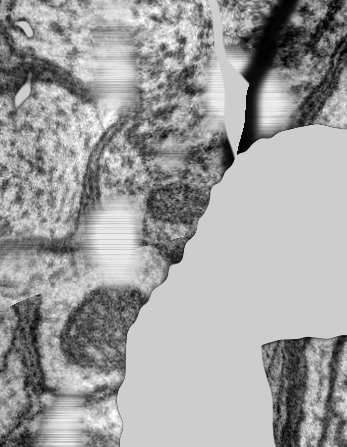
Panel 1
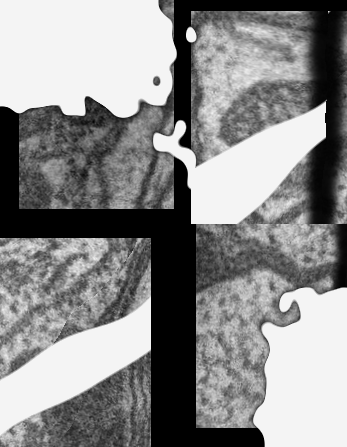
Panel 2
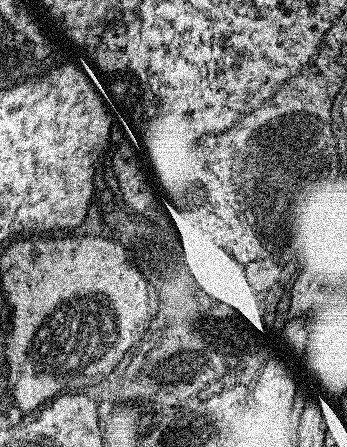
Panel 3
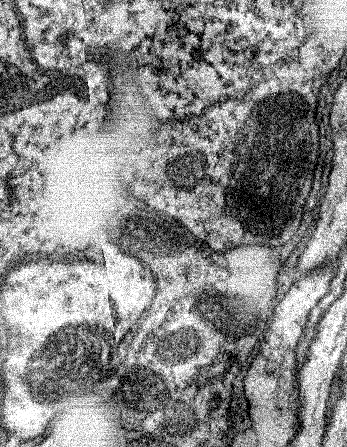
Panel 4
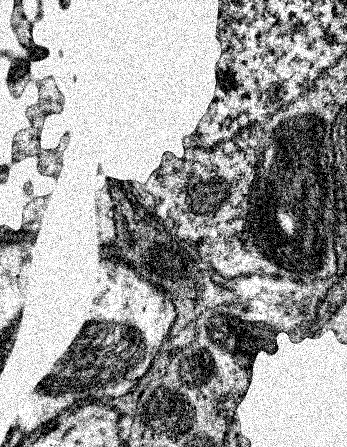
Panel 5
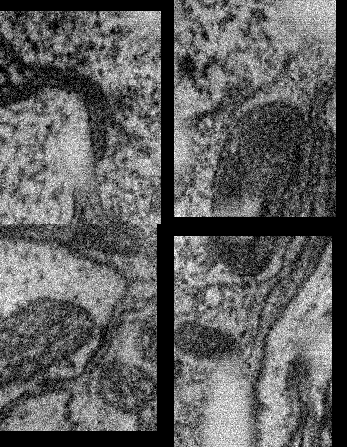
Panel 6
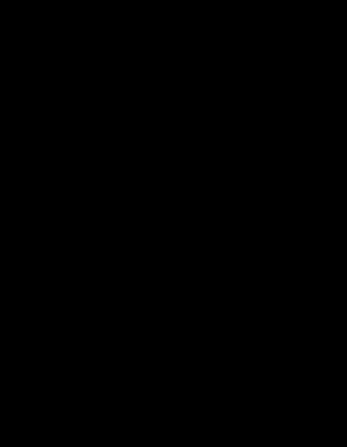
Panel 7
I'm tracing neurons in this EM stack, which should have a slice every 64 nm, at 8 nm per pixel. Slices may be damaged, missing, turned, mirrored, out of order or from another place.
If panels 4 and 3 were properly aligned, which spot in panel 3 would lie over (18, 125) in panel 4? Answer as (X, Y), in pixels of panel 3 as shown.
(13, 104)

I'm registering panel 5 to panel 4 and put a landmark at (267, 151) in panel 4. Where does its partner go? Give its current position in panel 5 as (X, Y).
(285, 175)

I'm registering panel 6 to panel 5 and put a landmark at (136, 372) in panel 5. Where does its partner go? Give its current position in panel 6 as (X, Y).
(91, 347)

